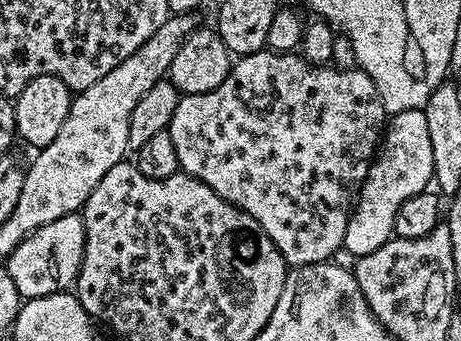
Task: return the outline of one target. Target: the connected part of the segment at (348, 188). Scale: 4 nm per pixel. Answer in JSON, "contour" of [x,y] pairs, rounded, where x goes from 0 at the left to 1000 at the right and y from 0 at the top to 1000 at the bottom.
{"contour":[[[573,144],[512,170],[503,182],[501,211],[488,226],[488,238],[479,238],[479,249],[471,249],[471,261],[453,261],[453,273],[395,282],[384,308],[384,331],[375,331],[367,381],[375,402],[375,425],[384,437],[384,472],[395,510],[436,528],[445,543],[453,543],[453,554],[462,554],[462,566],[471,566],[471,578],[540,625],[540,636],[549,636],[549,648],[557,648],[557,660],[566,660],[566,672],[575,672],[575,683],[601,718],[614,762],[633,786],[642,786],[707,771],[725,751],[718,745],[727,733],[733,739],[742,727],[748,672],[779,566],[779,545],[792,531],[835,381],[835,328],[826,284],[818,273],[818,249],[809,249],[809,238],[790,208],[744,208],[725,191],[681,196],[679,188],[664,185],[649,155]]]}

